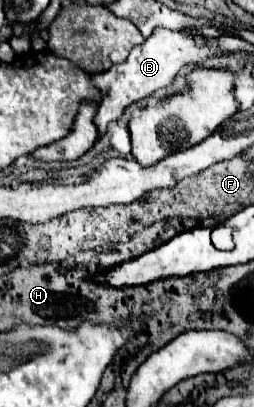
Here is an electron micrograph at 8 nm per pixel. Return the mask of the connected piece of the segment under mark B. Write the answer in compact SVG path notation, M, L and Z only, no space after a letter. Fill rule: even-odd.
M163 28L155 30L143 44L135 46L129 52L125 62L115 64L109 72L93 74L93 84L103 92L103 104L99 106L99 110L95 114L95 124L99 128L99 136L105 134L107 124L111 120L121 118L123 110L129 104L153 94L159 88L169 86L173 82L173 78L177 76L177 72L181 70L181 66L185 66L185 64L201 64L205 58L215 56L215 54L223 54L223 52L215 46L213 38L207 38L207 46L197 48L193 38L183 34L183 32L173 32L173 30L163 30Z

